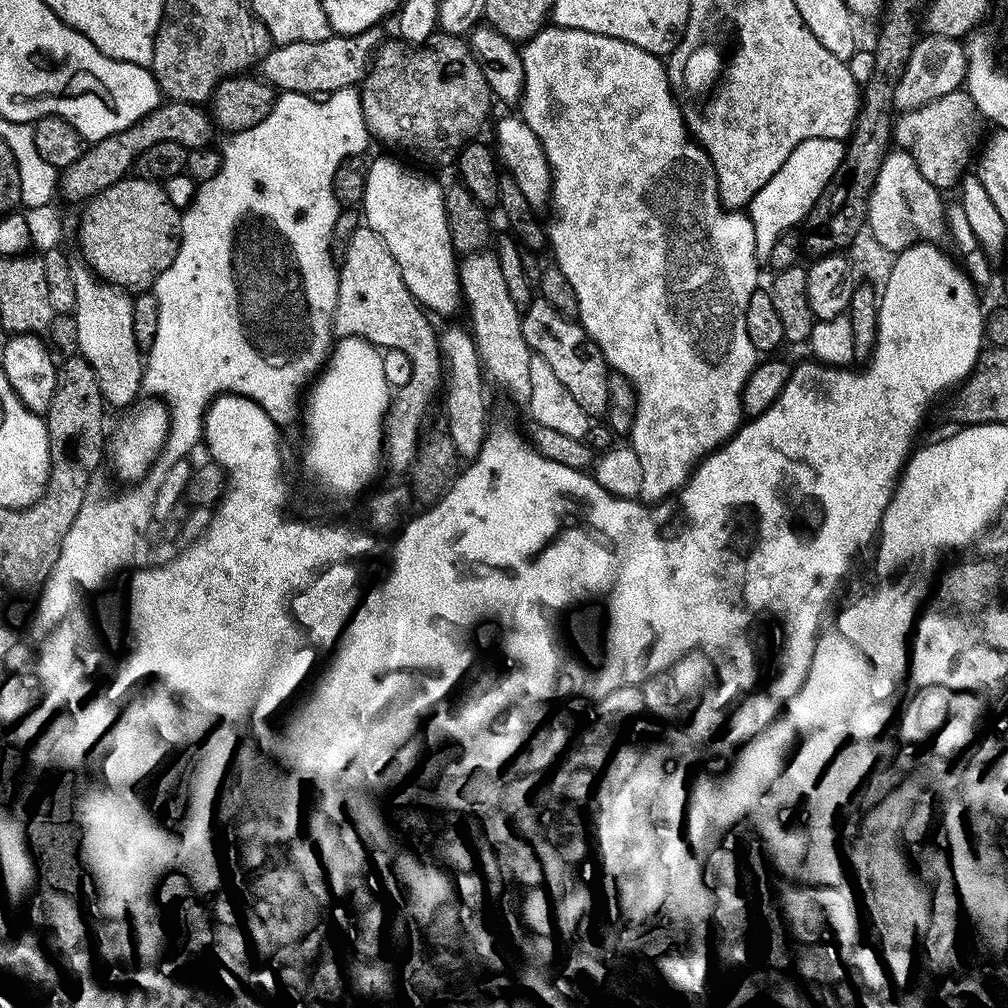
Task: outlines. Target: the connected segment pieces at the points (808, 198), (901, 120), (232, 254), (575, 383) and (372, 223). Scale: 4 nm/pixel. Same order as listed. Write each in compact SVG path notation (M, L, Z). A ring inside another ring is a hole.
M806 139L799 144L782 164L782 168L762 186L748 205L748 215L754 228L755 256L766 262L771 247L783 232L793 229L796 223L811 213L818 194L831 183L844 157L845 143L834 139Z
M957 90L950 94L942 94L942 98L934 98L922 106L911 110L904 110L899 113L894 120L894 144L897 149L909 152L922 178L930 182L935 188L947 190L948 187L959 185L965 175L968 163L972 160L972 151L976 148L976 143L980 140L980 124L982 117L978 106L968 97L967 91Z
M343 88L341 92L331 93L331 96L328 97L326 102L314 102L311 96L303 96L302 94L298 94L297 92L280 92L279 95L277 95L276 97L276 101L272 103L272 109L268 114L266 114L266 118L262 118L262 122L258 122L250 130L242 130L241 132L229 135L225 140L228 141L226 141L225 144L222 144L222 151L220 153L220 169L218 170L218 174L214 178L210 178L208 181L206 181L205 184L199 185L199 187L195 189L197 191L196 201L194 201L188 209L183 209L180 218L180 245L178 246L178 250L176 251L176 257L172 259L172 265L169 266L169 268L156 279L154 285L154 293L157 298L158 304L158 330L157 337L154 338L152 347L147 349L146 352L144 382L142 388L145 393L149 392L149 394L152 395L149 397L159 398L161 401L166 402L166 407L168 409L168 436L166 437L166 439L164 439L164 446L160 449L158 459L156 459L156 461L152 463L151 468L149 468L146 475L144 475L143 480L139 481L139 483L137 483L135 486L125 487L128 488L125 490L125 492L120 492L117 494L117 496L112 496L109 498L109 500L102 501L101 504L97 506L96 512L90 513L91 511L89 511L87 515L85 515L83 518L76 520L74 522L74 526L70 530L70 534L66 534L66 538L62 542L62 550L58 554L58 562L54 566L54 570L52 571L51 576L48 577L48 583L43 585L43 587L41 587L38 592L38 595L40 595L40 605L38 605L36 608L36 624L40 628L44 628L43 630L51 630L57 625L64 623L65 620L69 619L70 613L73 611L73 609L71 610L71 608L74 607L75 604L78 603L80 600L80 588L100 588L103 586L104 583L107 582L108 579L111 578L111 576L116 576L119 574L119 572L124 571L124 573L127 573L129 570L135 570L141 566L147 565L149 561L151 561L148 559L150 559L152 556L152 540L150 537L148 537L148 535L150 535L152 532L152 519L154 519L156 516L156 495L159 494L160 483L162 483L164 480L164 464L178 463L179 460L182 459L183 456L186 455L187 452L195 446L196 443L198 445L201 443L204 434L204 413L208 411L208 405L211 404L217 396L221 394L231 394L233 396L245 396L246 398L250 398L258 406L262 406L262 410L266 410L266 414L270 414L270 418L276 423L277 426L292 424L295 422L295 420L297 423L298 413L301 411L302 408L302 392L300 396L300 387L302 387L304 383L306 383L305 385L307 385L309 381L311 381L313 377L315 377L317 373L319 373L321 369L323 369L330 355L330 349L333 347L334 329L332 326L332 316L336 312L336 299L338 298L338 282L340 281L340 273L338 271L338 264L331 258L330 238L331 231L334 230L334 222L336 222L338 219L338 216L342 209L342 205L340 205L340 203L338 203L338 201L336 200L336 195L334 194L334 190L332 189L332 183L334 182L334 174L338 170L338 166L340 165L340 163L348 159L348 157L350 156L361 155L361 153L365 151L363 148L367 146L368 140L370 141L370 133L368 131L368 127L366 126L366 122L364 121L362 106L360 105L359 91L353 90L352 88Z
M542 298L533 299L523 309L522 338L526 338L530 351L540 356L554 370L558 382L570 390L574 402L586 410L590 418L603 417L608 411L607 376L610 371L608 363L600 353L600 347L590 338L590 334L575 319L562 315L550 302Z
M380 156L368 164L362 201L362 216L367 227L380 235L394 262L398 262L398 270L416 303L440 316L448 316L462 308L458 254L450 242L444 193L438 181Z

